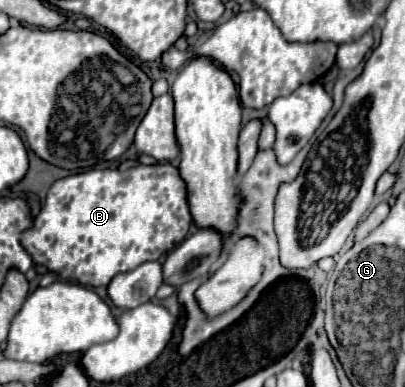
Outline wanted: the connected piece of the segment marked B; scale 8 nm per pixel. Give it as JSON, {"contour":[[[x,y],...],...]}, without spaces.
{"contour":[[[170,163],[138,165],[126,171],[94,169],[68,175],[54,181],[48,189],[46,201],[34,217],[32,227],[22,233],[22,245],[34,263],[44,265],[58,277],[78,281],[88,287],[106,287],[118,273],[128,273],[144,261],[158,259],[162,253],[176,249],[186,239],[192,225],[186,197],[186,181],[182,181],[178,169]]]}

